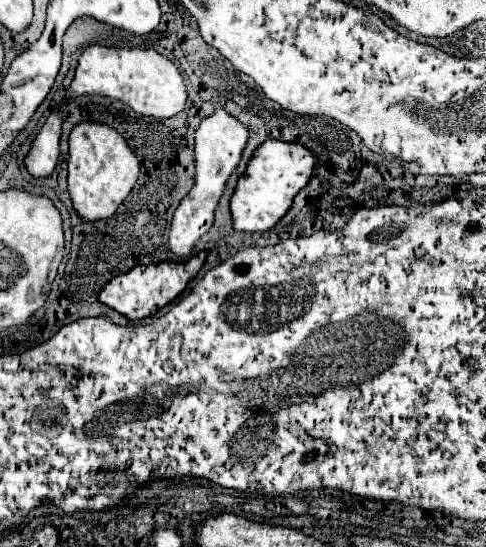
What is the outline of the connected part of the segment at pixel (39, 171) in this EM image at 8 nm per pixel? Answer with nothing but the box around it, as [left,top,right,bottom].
[25,114,61,178]

